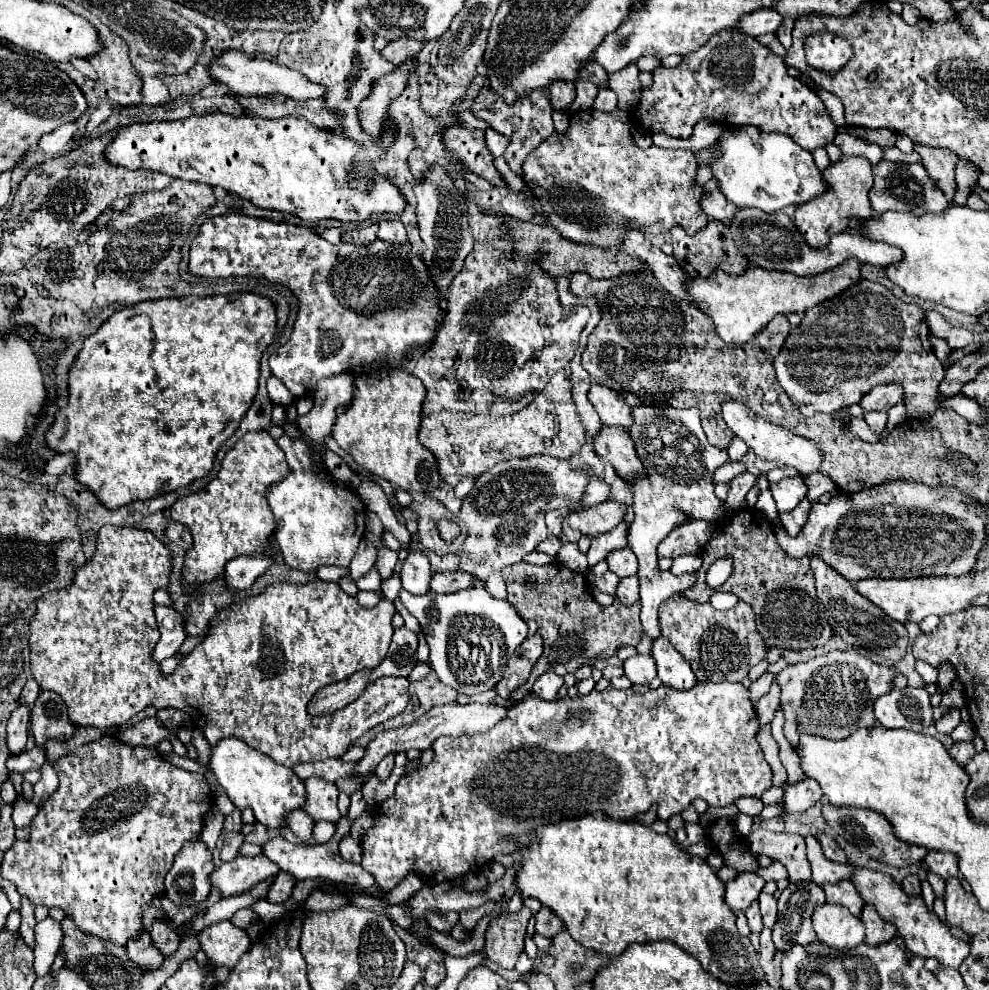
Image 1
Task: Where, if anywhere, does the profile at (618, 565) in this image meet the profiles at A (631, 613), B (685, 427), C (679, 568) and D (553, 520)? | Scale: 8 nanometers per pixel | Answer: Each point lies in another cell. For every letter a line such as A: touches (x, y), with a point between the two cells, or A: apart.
A: apart
B: touches (635, 557)
C: apart
D: apart

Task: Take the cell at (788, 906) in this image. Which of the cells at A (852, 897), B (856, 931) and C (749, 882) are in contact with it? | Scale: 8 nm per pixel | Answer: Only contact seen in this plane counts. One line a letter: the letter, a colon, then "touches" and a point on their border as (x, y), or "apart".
A: touches (823, 893)
B: touches (811, 921)
C: apart

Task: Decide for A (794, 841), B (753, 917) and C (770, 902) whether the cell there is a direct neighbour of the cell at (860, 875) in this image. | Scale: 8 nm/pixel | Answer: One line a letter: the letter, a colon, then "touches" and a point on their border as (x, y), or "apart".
A: apart
B: apart
C: apart

